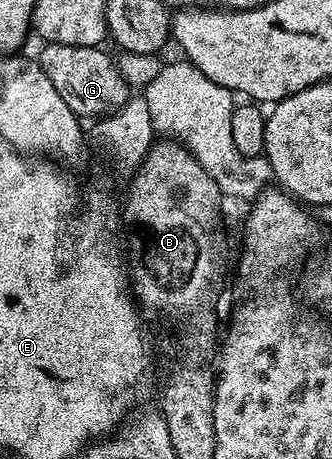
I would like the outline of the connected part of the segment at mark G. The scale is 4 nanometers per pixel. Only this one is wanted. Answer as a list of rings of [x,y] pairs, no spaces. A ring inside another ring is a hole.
[[[50,43],[41,46],[38,60],[50,77],[51,84],[66,101],[73,113],[79,117],[94,115],[105,117],[126,105],[130,98],[128,82],[120,76],[120,64],[104,52],[103,46],[83,47],[82,45],[58,45]]]

